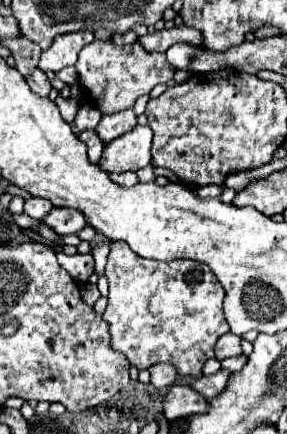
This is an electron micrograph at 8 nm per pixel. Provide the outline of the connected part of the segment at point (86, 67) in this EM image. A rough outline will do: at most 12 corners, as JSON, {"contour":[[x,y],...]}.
{"contour":[[93,40],[75,70],[101,114],[133,108],[177,68],[139,40]]}

